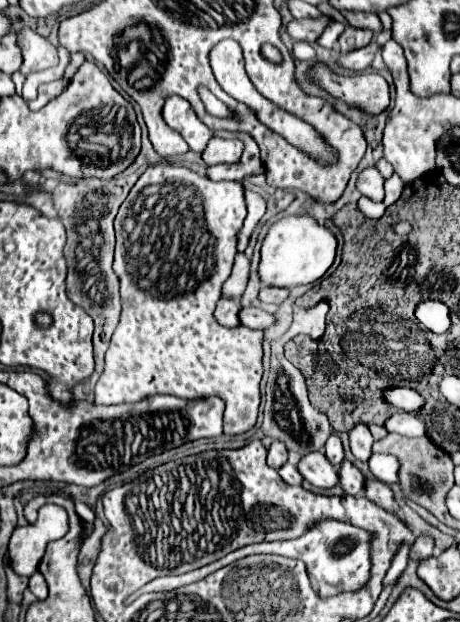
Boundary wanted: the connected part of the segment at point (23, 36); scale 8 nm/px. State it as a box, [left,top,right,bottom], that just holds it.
[18,29,58,77]

